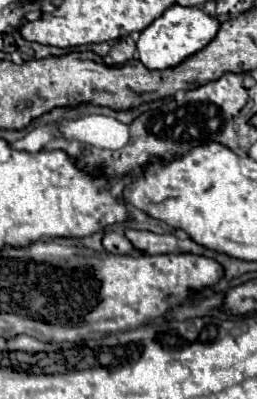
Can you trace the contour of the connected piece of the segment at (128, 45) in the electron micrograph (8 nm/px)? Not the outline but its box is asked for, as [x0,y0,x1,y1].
[105,36,135,66]

